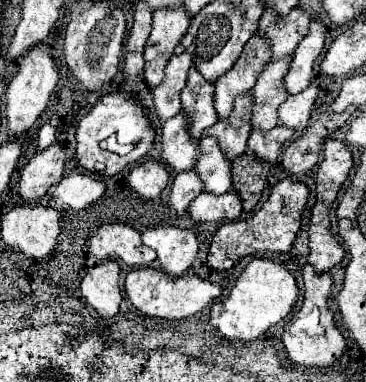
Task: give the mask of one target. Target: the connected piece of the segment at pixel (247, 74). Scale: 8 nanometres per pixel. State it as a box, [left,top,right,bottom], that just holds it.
[214,33,272,119]

